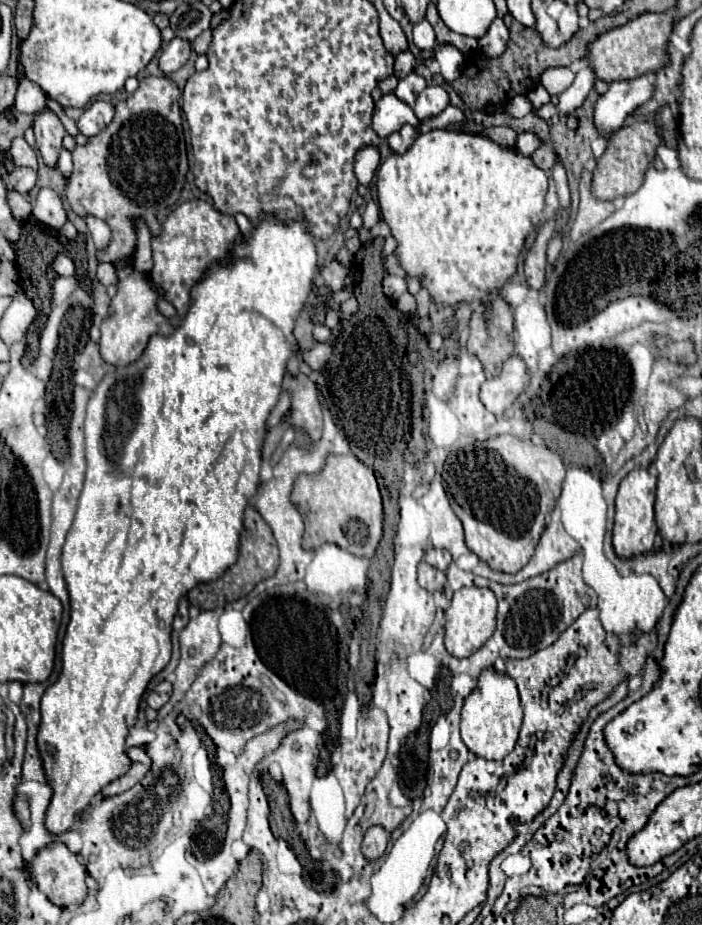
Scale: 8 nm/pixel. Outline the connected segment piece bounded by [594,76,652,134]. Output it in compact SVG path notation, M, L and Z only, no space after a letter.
M648 76L612 82L610 90L596 102L594 108L596 128L606 134L616 132L618 128L622 128L624 118L630 116L650 96L652 96L652 84L648 82Z

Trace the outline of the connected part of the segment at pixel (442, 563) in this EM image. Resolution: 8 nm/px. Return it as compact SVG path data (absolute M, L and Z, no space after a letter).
M436 550L436 552L438 554L426 554L426 562L432 564L432 566L436 566L438 570L446 570L448 564L452 562L450 552L446 552L446 550Z

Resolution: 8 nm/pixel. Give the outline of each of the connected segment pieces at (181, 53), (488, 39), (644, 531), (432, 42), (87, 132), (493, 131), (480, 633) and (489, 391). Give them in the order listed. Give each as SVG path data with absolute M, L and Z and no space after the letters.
M174 38L170 44L168 44L168 50L164 50L158 58L158 68L164 72L164 74L170 74L170 72L176 72L182 64L186 64L188 56L192 52L192 44L188 40L182 40L182 38Z
M496 17L492 26L488 28L486 36L478 44L486 56L500 56L504 52L508 44L508 28L504 26L502 18Z
M636 468L622 478L616 496L616 520L614 520L614 548L620 556L630 558L653 550L658 536L658 526L654 518L654 500L656 500L656 474L652 468Z
M424 18L412 26L412 40L420 50L430 50L436 46L436 36L430 22Z
M96 100L82 112L78 120L78 130L88 138L96 136L98 132L102 132L102 128L106 128L112 122L112 118L114 118L114 106L110 102Z
M504 126L502 128L486 128L480 134L504 148L514 148L514 144L516 144L516 132L512 128L504 128Z
M460 588L454 592L450 606L446 608L446 650L456 658L474 654L494 634L496 628L496 596L490 588Z
M510 356L504 362L502 372L498 376L486 378L486 382L480 386L480 400L486 406L486 410L500 414L512 406L512 402L526 388L526 382L526 364L518 356Z

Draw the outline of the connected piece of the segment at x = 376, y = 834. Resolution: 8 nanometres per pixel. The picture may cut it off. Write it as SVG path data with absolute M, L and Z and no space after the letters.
M382 826L368 828L364 834L364 840L362 840L364 856L370 860L376 860L378 856L382 856L388 846L388 838L390 838L390 832L386 832Z

